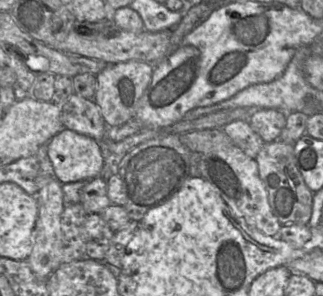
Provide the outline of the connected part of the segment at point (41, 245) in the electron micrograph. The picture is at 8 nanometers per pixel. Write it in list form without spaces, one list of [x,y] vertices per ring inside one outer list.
[[[49,176],[35,195],[38,206],[37,218],[33,229],[32,249],[26,262],[35,276],[41,280],[47,280],[50,274],[61,264],[63,236],[60,226],[61,214],[65,208],[62,184]]]

